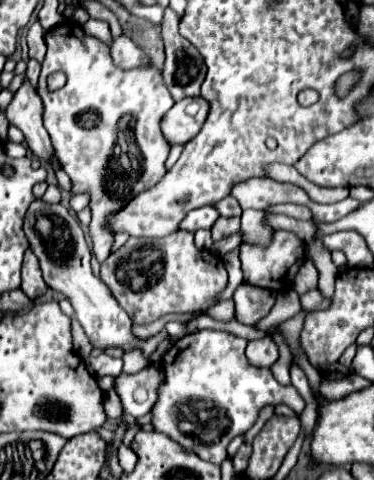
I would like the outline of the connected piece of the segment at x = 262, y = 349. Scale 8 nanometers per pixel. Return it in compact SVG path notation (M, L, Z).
M271 338L251 340L249 346L247 346L247 360L249 360L251 366L269 368L277 358L279 358L277 344Z

